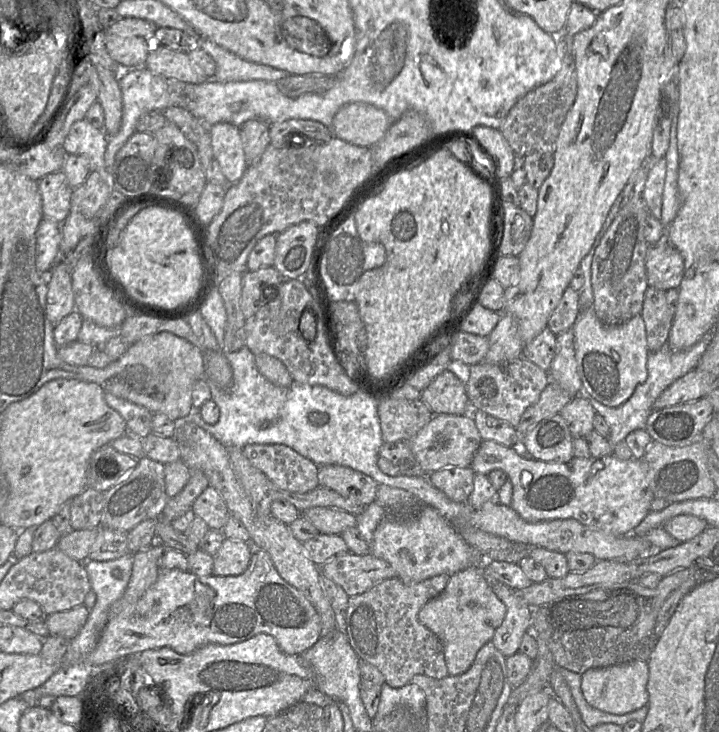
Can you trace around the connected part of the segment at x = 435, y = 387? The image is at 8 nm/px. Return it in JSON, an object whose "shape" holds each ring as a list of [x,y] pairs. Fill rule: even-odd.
{"shape":[[[444,371],[438,375],[423,391],[420,400],[434,415],[470,413],[473,418],[473,409],[470,408],[465,384],[451,371]]]}

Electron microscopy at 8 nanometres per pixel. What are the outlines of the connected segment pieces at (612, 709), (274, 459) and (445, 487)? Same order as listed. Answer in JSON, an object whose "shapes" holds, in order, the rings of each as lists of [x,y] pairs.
{"shapes":[[[[633,661],[606,668],[589,669],[582,674],[581,690],[590,706],[609,714],[623,715],[648,704],[648,676],[647,661]]],[[[247,444],[242,448],[250,464],[282,490],[307,493],[319,487],[319,466],[283,444]]],[[[471,466],[447,467],[426,476],[434,487],[442,491],[452,501],[468,503],[474,488],[475,477]]]]}

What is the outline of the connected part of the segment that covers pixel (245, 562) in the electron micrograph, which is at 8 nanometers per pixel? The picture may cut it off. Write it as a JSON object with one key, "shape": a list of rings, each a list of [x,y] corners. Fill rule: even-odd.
{"shape":[[[225,538],[213,556],[213,575],[237,576],[248,567],[253,547],[248,542]]]}

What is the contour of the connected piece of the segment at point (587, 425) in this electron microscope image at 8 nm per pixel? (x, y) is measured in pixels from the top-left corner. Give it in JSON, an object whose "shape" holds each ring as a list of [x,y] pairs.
{"shape":[[[578,396],[573,397],[559,413],[565,420],[574,438],[584,438],[594,430],[593,419],[596,411],[586,399]]]}

